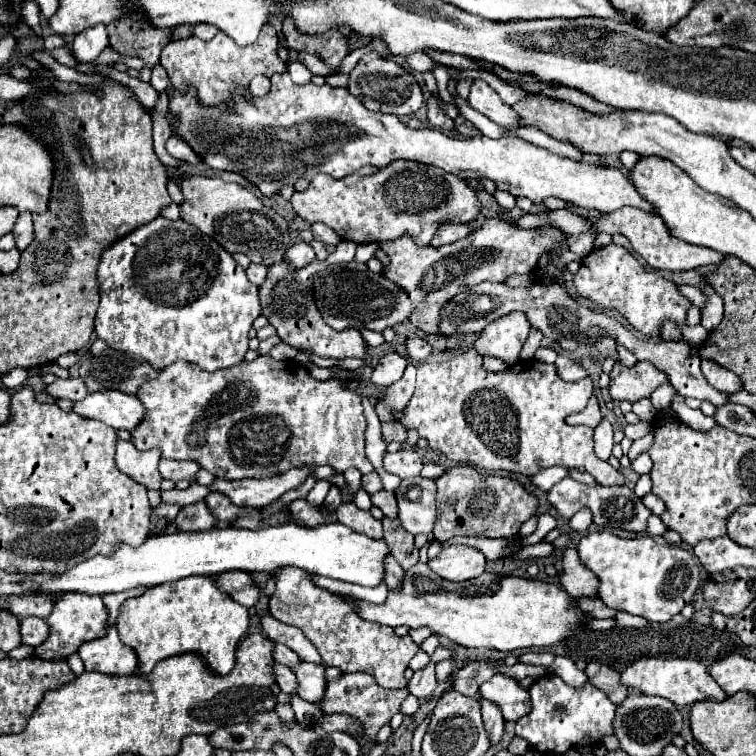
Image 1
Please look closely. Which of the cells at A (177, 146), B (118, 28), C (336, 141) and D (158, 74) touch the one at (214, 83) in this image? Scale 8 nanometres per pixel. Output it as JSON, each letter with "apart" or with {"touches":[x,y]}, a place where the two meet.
{"A":"apart","B":{"touches":[162,50]},"C":{"touches":[197,95]},"D":{"touches":[165,70]}}

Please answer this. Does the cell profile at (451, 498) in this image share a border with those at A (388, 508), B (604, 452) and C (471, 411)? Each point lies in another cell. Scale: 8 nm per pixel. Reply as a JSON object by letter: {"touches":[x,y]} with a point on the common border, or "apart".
{"A":"apart","B":"apart","C":{"touches":[469,465]}}

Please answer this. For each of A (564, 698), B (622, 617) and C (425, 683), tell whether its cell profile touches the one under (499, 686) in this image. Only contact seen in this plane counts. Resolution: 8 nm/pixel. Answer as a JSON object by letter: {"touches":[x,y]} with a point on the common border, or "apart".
{"A":{"touches":[530,706]},"B":"apart","C":"apart"}

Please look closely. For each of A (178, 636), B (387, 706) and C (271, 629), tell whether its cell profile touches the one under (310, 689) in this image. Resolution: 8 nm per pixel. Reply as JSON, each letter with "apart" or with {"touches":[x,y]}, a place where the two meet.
{"A":"apart","B":{"touches":[325,685]},"C":{"touches":[313,662]}}

